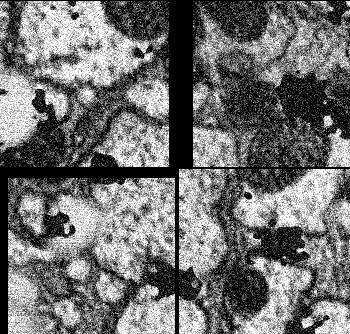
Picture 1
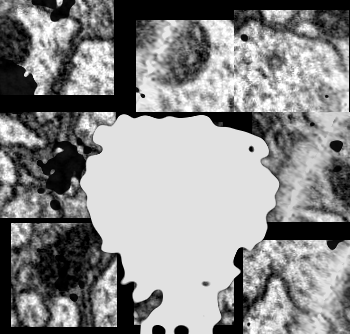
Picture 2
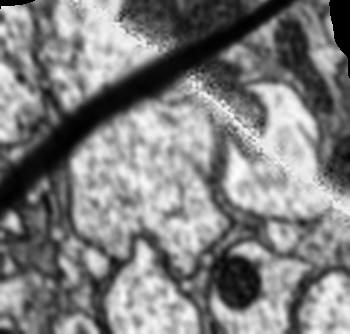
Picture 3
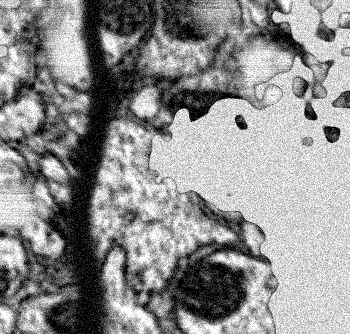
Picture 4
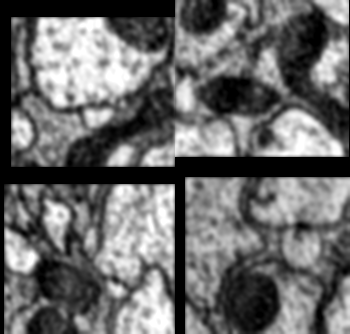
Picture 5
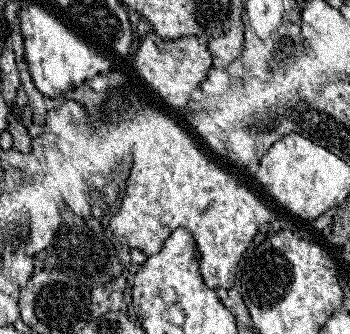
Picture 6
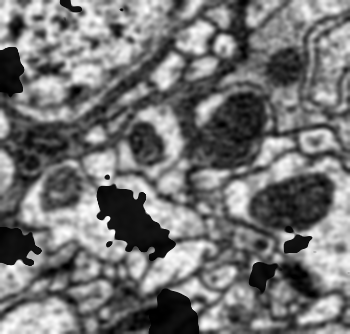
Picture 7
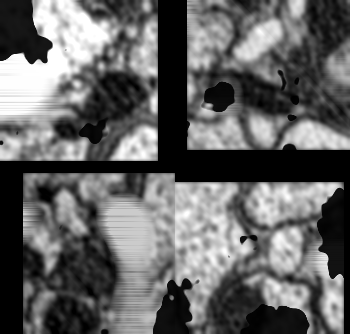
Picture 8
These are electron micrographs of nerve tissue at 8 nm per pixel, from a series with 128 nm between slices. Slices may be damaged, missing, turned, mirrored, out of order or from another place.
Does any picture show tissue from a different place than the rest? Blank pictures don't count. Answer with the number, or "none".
7

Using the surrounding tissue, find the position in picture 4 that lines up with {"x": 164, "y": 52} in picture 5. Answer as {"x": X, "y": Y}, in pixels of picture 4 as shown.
{"x": 136, "y": 34}

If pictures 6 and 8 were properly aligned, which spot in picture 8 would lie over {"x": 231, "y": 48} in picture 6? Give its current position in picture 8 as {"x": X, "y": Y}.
{"x": 262, "y": 11}

